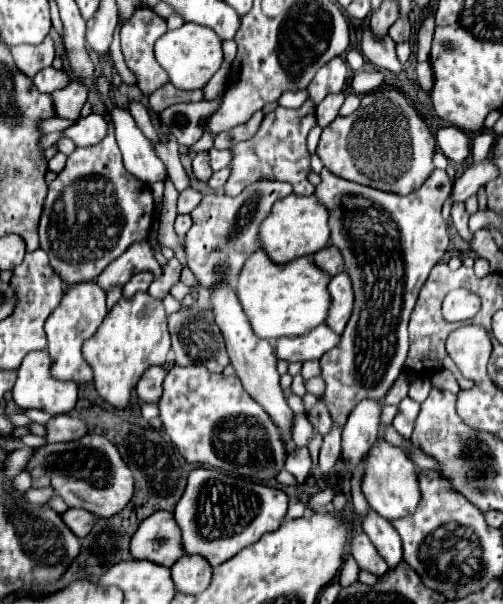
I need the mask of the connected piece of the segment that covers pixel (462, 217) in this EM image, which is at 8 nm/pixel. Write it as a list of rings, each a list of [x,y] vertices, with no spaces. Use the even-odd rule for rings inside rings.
[[[454,203],[452,205],[452,211],[450,211],[450,219],[452,219],[452,225],[456,227],[458,235],[464,239],[464,241],[472,241],[472,233],[468,231],[468,213],[464,211],[464,203]]]

